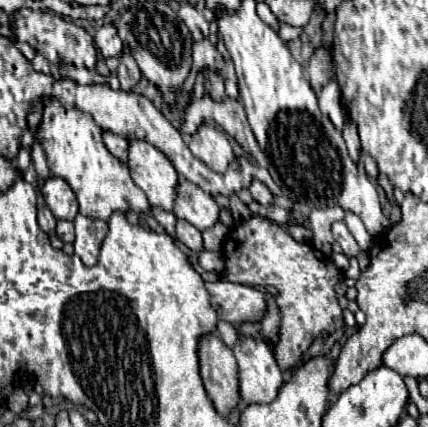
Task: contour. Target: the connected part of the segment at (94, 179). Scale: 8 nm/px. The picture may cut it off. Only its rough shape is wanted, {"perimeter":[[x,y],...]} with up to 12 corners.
{"perimeter":[[56,97],[36,141],[80,213],[150,213],[104,129]]}

